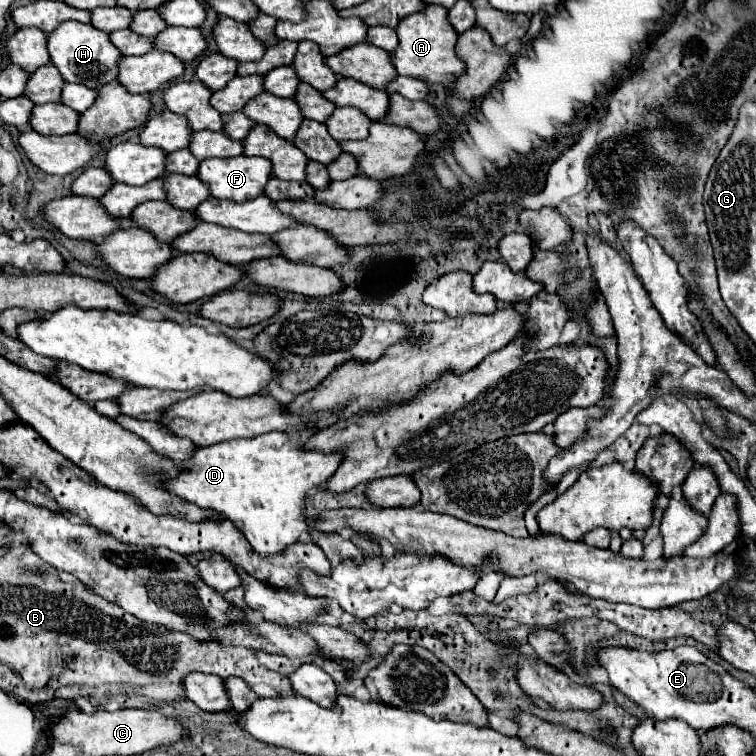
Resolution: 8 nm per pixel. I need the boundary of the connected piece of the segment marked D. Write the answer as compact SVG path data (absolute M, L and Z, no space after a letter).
M267 432L255 438L239 438L229 442L219 442L207 448L195 448L193 456L183 464L185 472L177 476L177 480L167 480L169 490L173 494L181 494L181 498L189 498L189 502L201 508L213 508L227 516L227 520L241 524L241 532L253 546L259 556L283 554L287 546L295 544L303 532L307 532L307 518L303 516L305 496L311 488L319 488L331 474L337 470L341 462L341 454L317 454L305 452L299 444L299 434L287 432Z

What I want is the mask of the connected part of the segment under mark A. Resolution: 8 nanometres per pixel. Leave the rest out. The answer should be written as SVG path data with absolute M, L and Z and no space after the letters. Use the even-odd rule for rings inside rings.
M437 4L425 6L421 12L409 14L409 18L403 18L397 24L397 50L391 54L391 64L395 66L397 74L413 76L423 82L439 82L449 84L465 66L461 66L461 58L453 54L453 46L457 42L457 32L445 22L447 10Z

